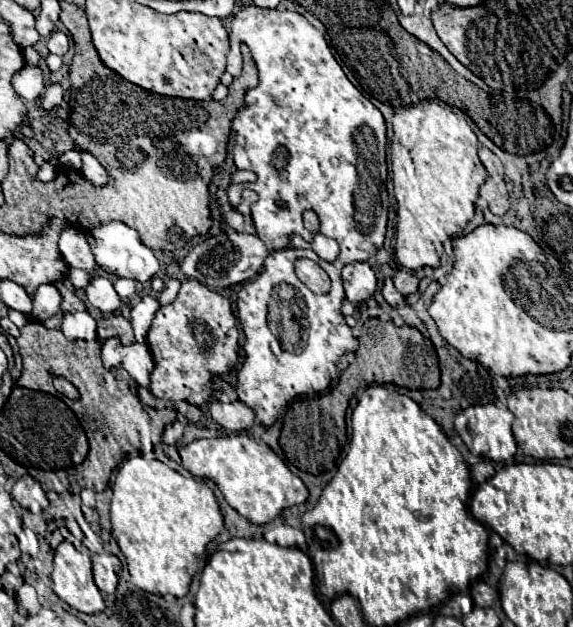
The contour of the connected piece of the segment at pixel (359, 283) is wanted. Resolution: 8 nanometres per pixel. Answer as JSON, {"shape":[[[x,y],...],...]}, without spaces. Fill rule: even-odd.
{"shape":[[[353,262],[343,268],[343,288],[345,296],[349,302],[363,302],[367,300],[375,288],[377,288],[377,278],[375,272],[367,262]]]}

